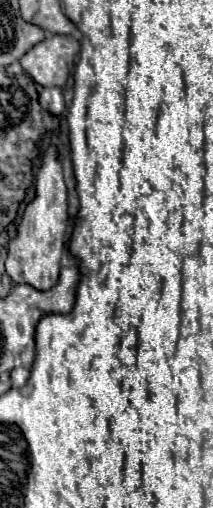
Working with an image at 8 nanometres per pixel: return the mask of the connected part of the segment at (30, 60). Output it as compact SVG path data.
M50 35L34 45L22 59L24 71L42 87L64 85L74 69L80 43L72 35Z

